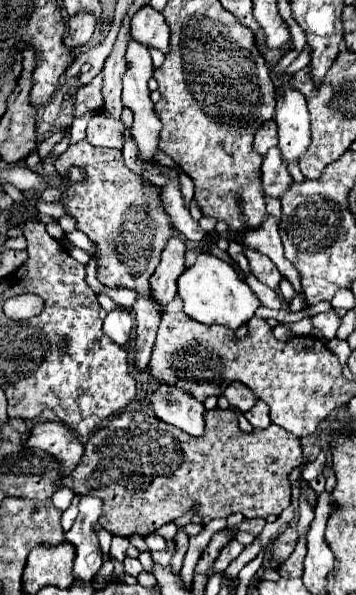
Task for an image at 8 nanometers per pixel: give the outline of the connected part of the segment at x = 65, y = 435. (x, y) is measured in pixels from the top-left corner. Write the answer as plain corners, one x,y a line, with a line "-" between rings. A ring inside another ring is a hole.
57,420
57,422
35,424
25,446
29,446
29,448
39,448
39,450
51,454
53,458
57,458
57,462
61,464
59,478
71,474
71,472
75,470
75,466
79,464
81,456
83,456
83,444
81,444
79,438
77,438
63,422
59,422
59,420

